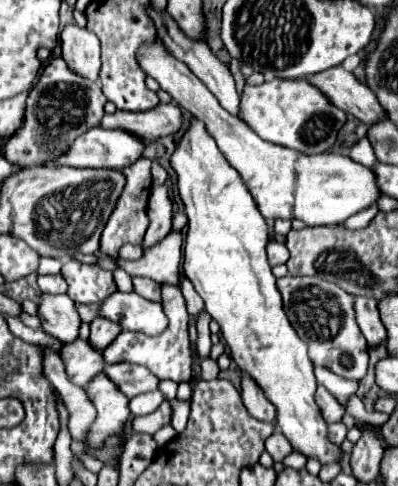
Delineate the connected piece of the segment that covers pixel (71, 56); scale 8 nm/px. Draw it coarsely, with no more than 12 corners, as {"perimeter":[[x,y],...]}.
{"perimeter":[[66,24],[62,58],[74,72],[98,80],[100,44],[92,32]]}

